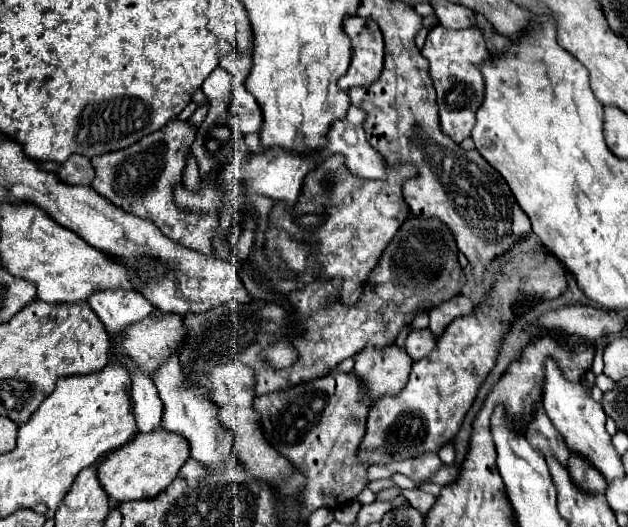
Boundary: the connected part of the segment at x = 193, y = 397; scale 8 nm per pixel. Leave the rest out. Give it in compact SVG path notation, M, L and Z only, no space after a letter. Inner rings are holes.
M173 356L165 362L163 368L157 368L153 376L159 396L163 400L163 428L175 434L181 434L191 444L191 458L207 468L223 468L225 460L231 456L231 438L233 434L219 424L217 406L209 400L207 392L185 382L185 374L179 366L179 360Z

